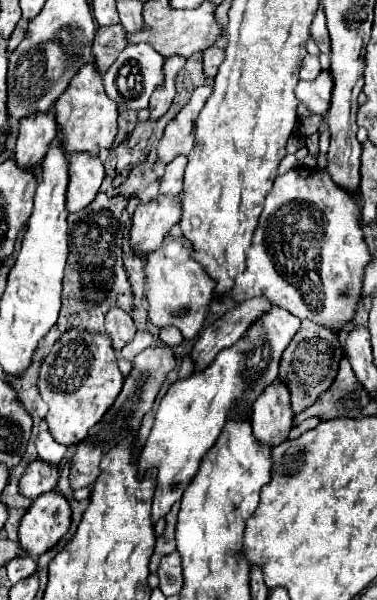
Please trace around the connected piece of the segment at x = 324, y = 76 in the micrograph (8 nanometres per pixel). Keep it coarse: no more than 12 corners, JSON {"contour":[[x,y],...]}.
{"contour":[[331,73],[299,81],[295,95],[311,113],[325,115],[333,89]]}

